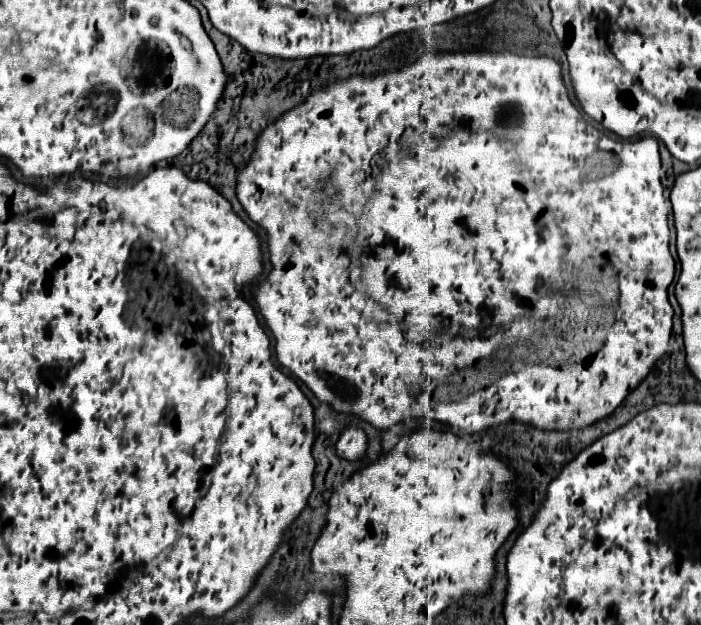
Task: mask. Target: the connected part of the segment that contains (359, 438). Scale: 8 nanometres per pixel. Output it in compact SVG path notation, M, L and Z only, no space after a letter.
M346 426L340 434L340 440L336 444L336 452L338 456L346 458L346 460L356 460L362 458L366 452L366 434L364 430L360 430L358 426Z

